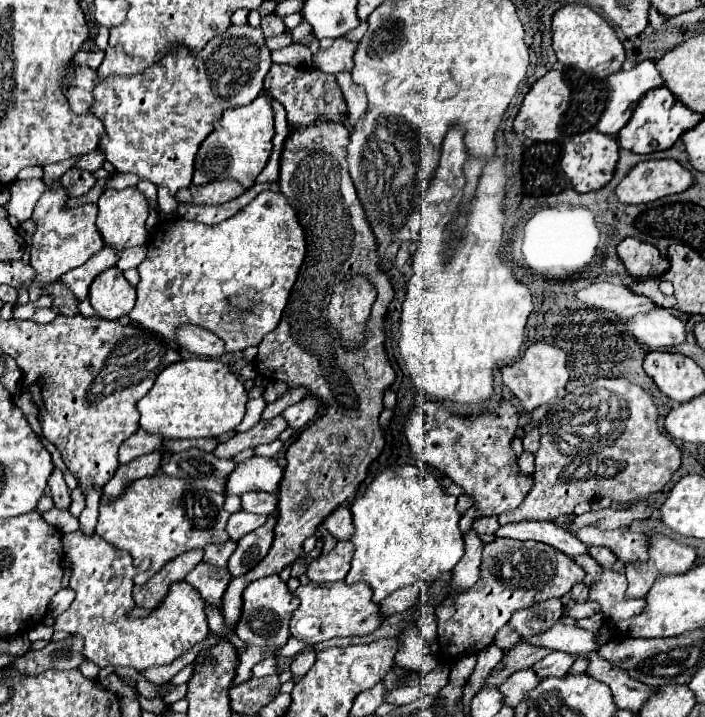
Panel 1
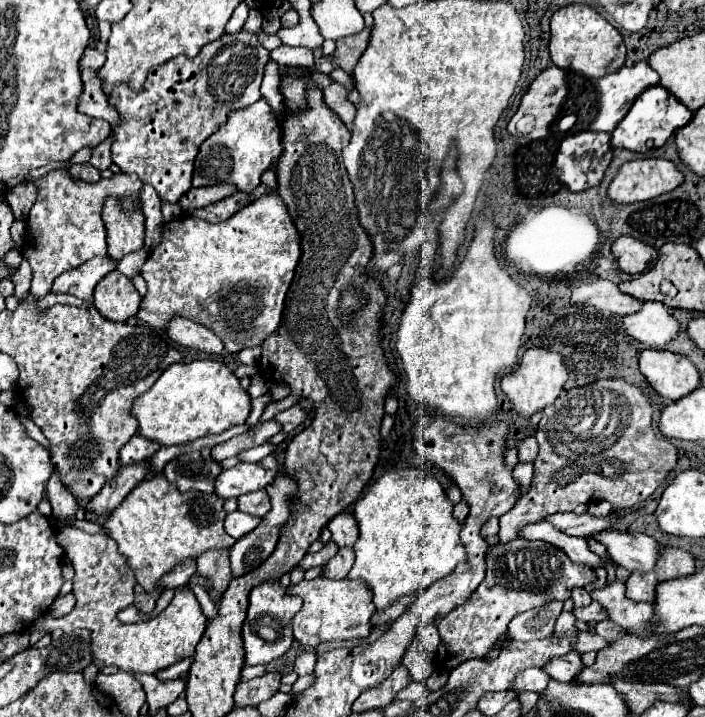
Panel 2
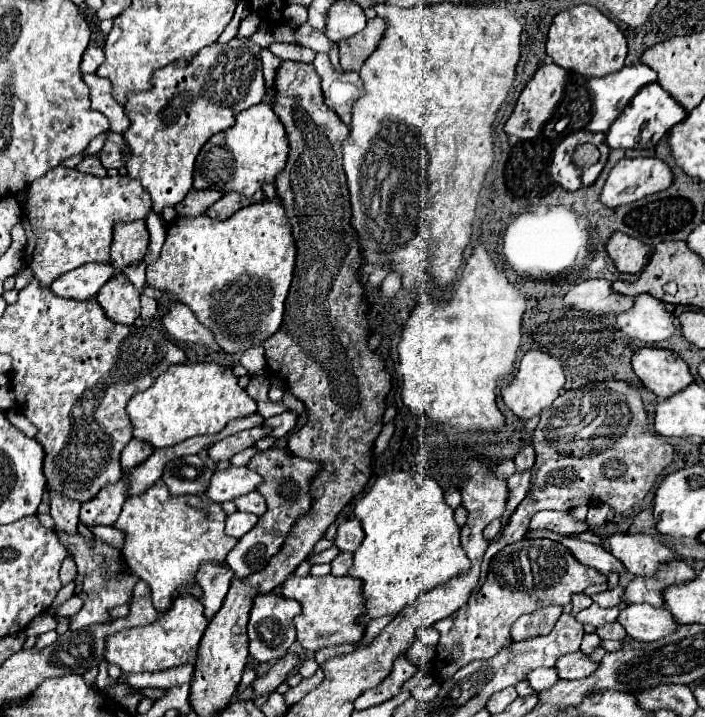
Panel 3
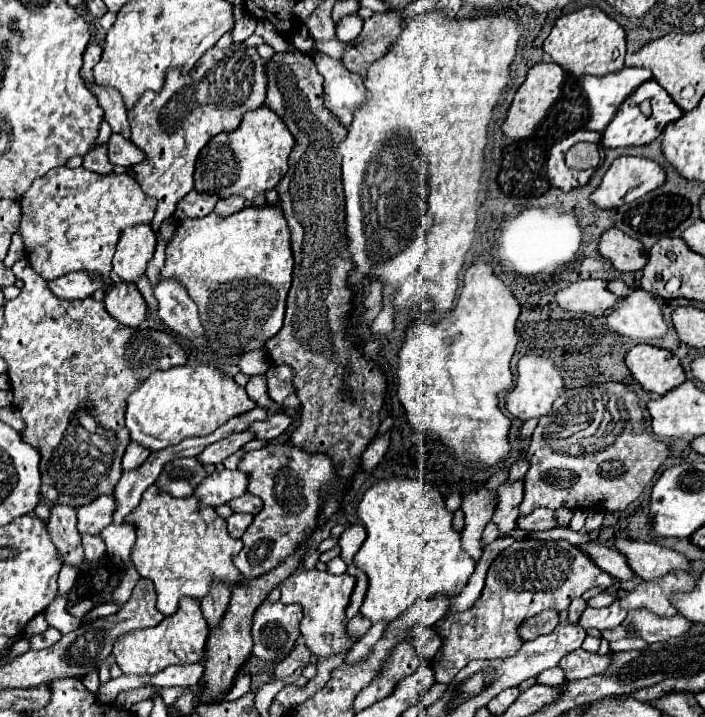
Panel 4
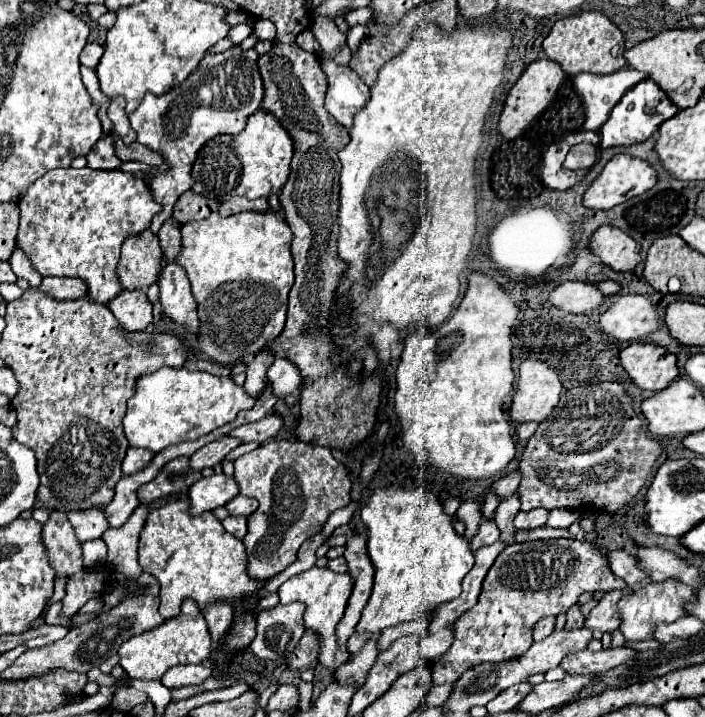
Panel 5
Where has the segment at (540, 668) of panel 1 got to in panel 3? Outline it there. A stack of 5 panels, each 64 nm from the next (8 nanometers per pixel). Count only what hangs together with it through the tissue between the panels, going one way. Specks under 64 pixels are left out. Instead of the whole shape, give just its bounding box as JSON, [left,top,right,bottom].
[554,652,596,680]

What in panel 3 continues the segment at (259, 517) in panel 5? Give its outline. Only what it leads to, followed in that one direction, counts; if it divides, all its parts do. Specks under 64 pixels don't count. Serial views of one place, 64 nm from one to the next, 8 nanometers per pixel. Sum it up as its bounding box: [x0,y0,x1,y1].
[226,448,322,578]

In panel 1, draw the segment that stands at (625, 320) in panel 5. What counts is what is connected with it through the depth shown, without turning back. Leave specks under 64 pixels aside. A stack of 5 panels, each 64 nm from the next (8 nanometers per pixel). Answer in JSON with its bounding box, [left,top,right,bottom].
[626,308,686,348]

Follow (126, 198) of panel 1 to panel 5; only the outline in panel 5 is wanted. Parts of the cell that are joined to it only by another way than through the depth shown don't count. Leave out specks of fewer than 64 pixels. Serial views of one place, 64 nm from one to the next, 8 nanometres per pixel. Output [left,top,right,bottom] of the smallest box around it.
[116,228,162,290]

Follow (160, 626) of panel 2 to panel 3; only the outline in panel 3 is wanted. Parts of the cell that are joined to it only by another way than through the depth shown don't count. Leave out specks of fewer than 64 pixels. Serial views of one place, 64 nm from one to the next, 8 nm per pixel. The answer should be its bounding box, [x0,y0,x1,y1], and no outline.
[26,532,208,672]

